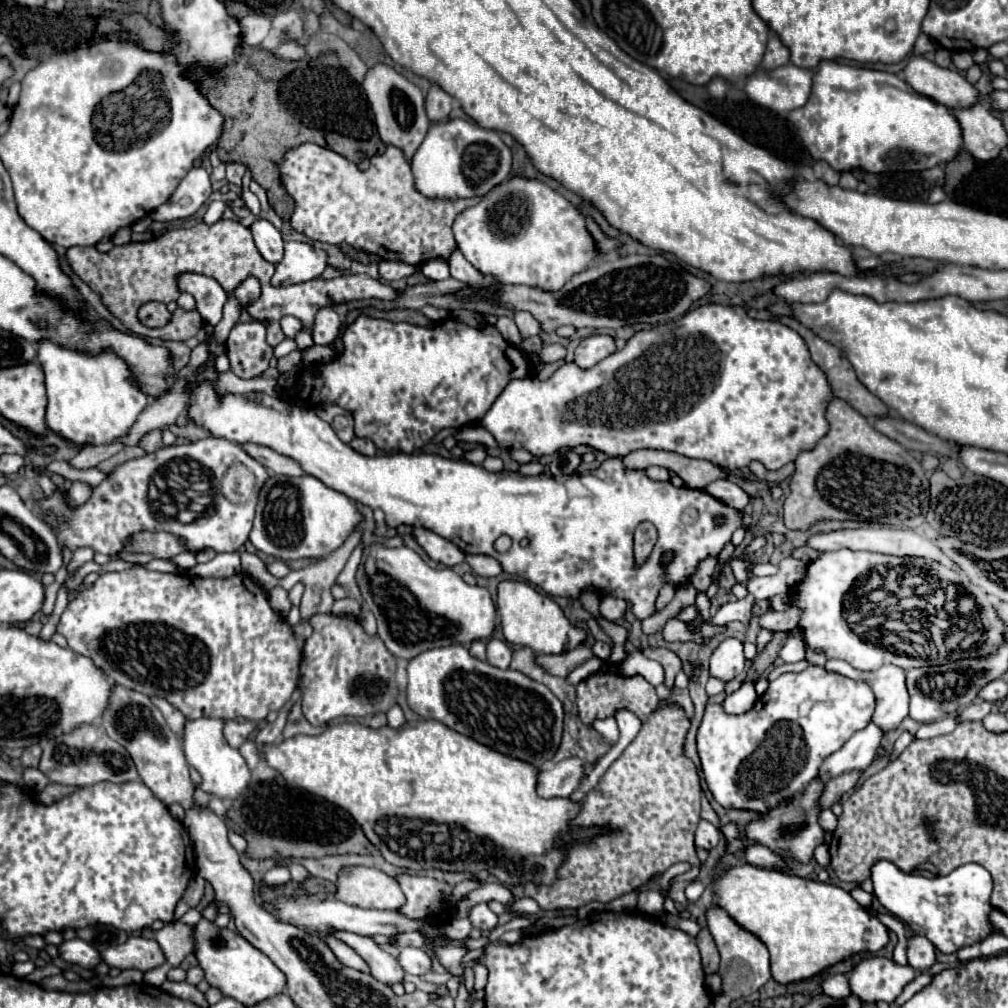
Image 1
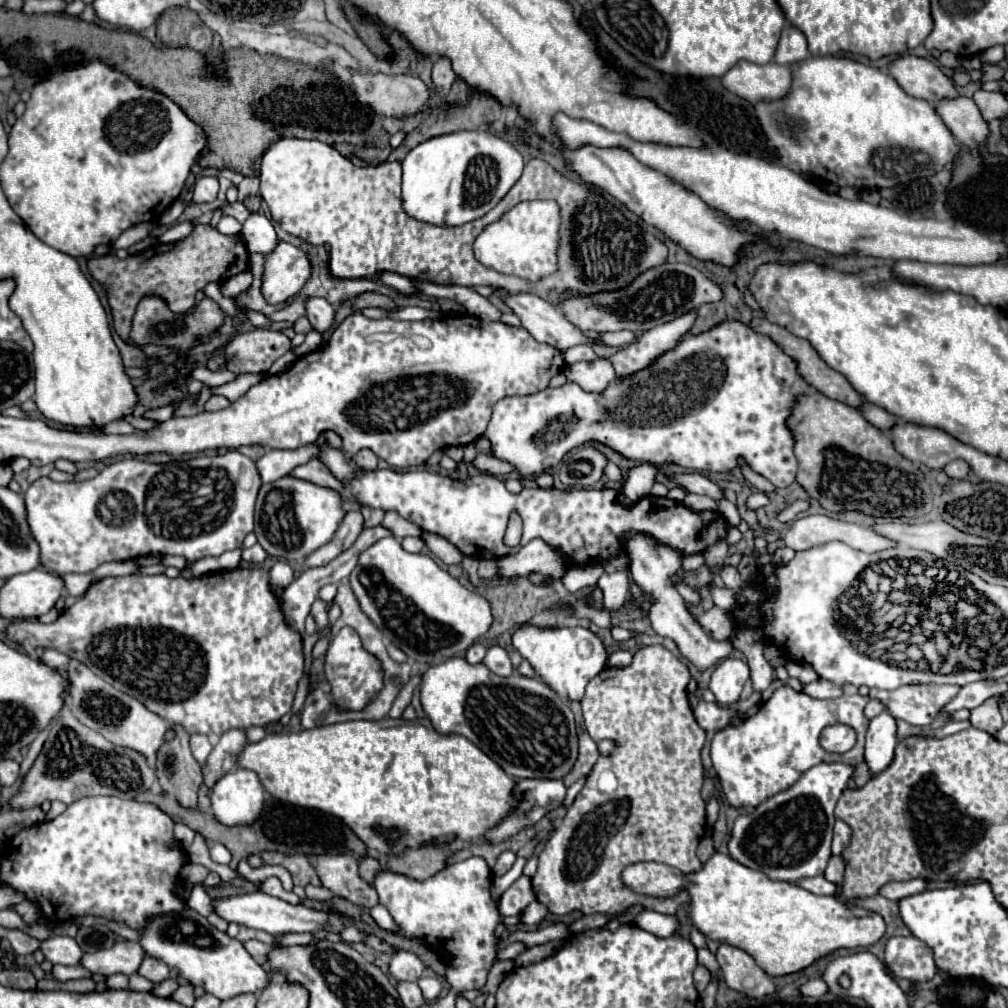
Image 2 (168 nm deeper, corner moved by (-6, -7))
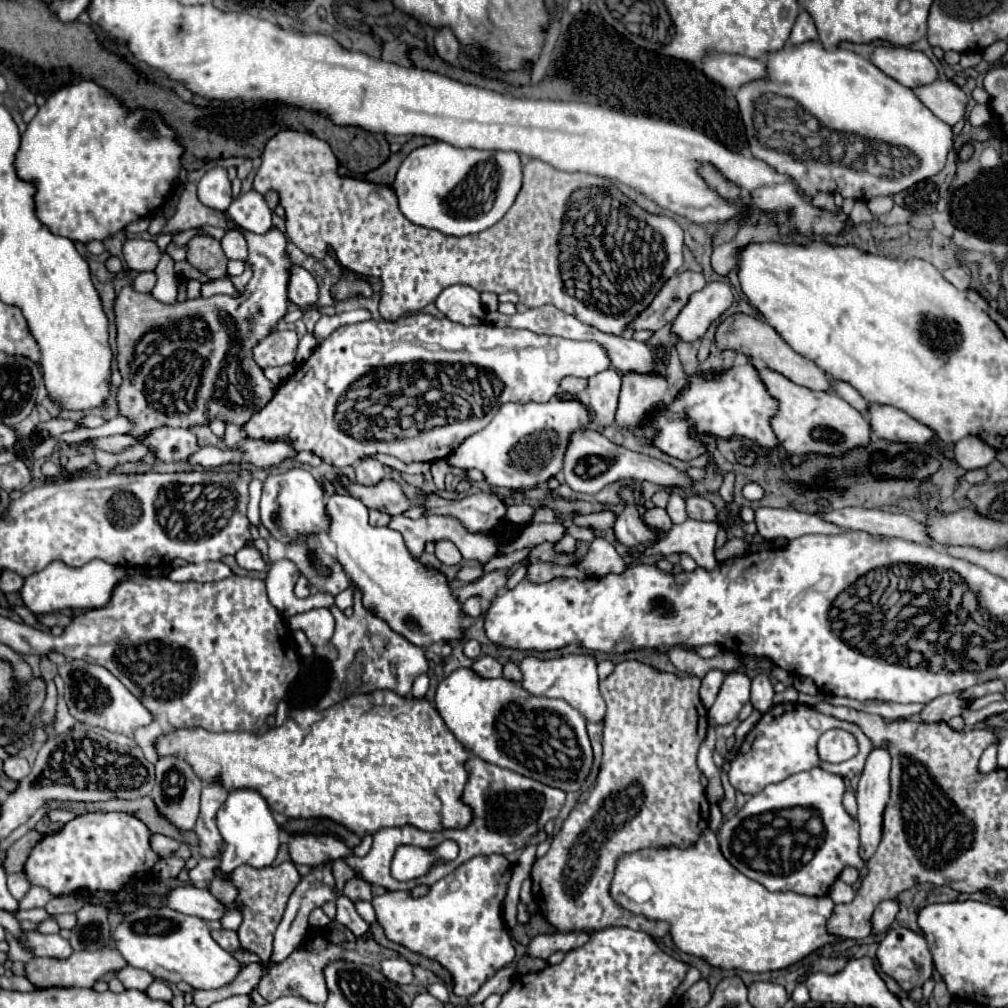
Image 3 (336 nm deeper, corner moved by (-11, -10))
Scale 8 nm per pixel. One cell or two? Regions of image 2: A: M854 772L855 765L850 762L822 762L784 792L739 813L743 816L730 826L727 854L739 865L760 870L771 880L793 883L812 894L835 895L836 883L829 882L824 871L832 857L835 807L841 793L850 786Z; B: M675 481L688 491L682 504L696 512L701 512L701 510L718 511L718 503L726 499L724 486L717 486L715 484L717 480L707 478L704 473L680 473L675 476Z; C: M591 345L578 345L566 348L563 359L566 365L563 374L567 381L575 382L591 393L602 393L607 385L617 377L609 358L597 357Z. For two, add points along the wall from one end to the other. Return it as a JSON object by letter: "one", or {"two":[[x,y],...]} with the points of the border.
{"A":{"two":[[823,875],[805,876],[791,882]]},"B":{"two":[[688,493],[706,495],[717,503]]},"C":{"two":[[596,357],[574,361],[566,365]]}}

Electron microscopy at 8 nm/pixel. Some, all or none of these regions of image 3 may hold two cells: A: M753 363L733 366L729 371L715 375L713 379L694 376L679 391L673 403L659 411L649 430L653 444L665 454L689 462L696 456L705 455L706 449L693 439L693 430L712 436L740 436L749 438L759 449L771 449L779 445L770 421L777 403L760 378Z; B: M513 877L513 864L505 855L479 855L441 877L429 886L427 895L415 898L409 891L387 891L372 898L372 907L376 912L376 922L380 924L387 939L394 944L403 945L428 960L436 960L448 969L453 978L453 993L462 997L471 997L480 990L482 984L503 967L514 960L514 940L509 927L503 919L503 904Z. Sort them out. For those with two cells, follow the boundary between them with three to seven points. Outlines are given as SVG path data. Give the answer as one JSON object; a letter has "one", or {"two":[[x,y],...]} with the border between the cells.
{"A":"one","B":"one"}

